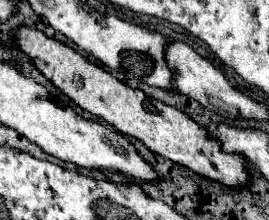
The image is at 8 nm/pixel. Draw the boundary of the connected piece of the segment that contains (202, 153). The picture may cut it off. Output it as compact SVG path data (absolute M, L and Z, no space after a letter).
M20 27L16 33L16 43L24 53L28 53L34 59L36 67L44 73L44 77L50 79L76 105L80 105L94 117L104 119L116 131L140 139L152 153L158 153L178 165L192 169L202 177L208 177L228 187L244 187L244 183L250 183L248 161L244 161L242 155L224 153L220 143L216 143L216 139L208 135L208 129L194 123L192 117L188 117L180 109L170 107L158 99L152 99L144 95L144 91L140 89L132 89L120 83L108 71L88 61L72 47L46 37L42 31Z

